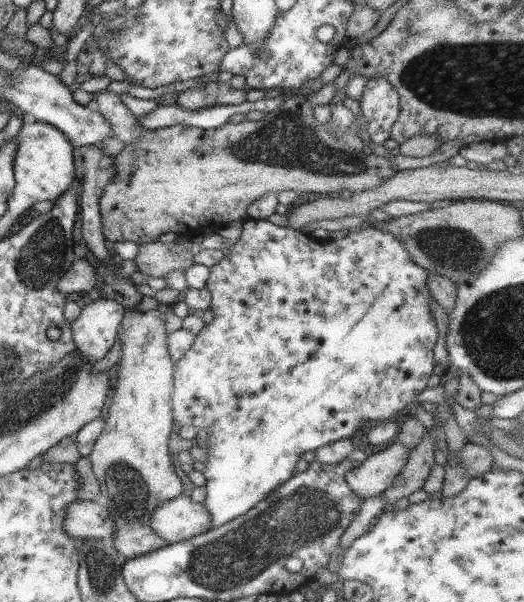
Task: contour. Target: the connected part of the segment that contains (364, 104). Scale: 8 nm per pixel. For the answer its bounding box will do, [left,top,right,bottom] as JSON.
[358,77,400,146]

